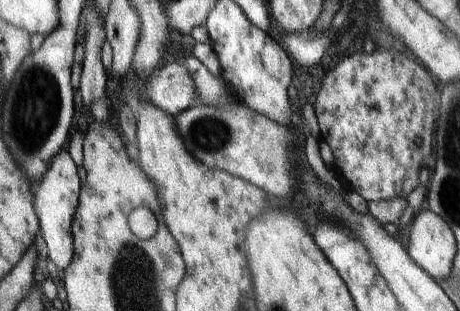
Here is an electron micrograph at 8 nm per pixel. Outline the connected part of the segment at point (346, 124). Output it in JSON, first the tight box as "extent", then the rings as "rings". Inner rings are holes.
{"extent":[314,49,437,201],"rings":[[[377,49],[373,53],[365,53],[363,51],[355,51],[355,55],[343,59],[331,73],[327,73],[327,77],[323,79],[323,83],[317,87],[316,103],[314,104],[315,115],[317,117],[320,133],[319,138],[325,140],[325,143],[331,147],[333,152],[332,169],[335,176],[341,181],[344,191],[349,193],[359,193],[365,201],[385,201],[387,199],[395,199],[397,197],[407,199],[407,196],[413,189],[420,185],[418,174],[424,161],[429,156],[429,151],[433,147],[433,127],[435,127],[435,117],[433,117],[433,109],[435,109],[435,99],[437,99],[437,89],[433,83],[433,77],[429,75],[429,71],[425,66],[419,65],[419,60],[406,53],[399,53],[395,49]]]}

